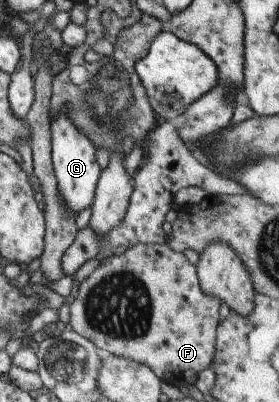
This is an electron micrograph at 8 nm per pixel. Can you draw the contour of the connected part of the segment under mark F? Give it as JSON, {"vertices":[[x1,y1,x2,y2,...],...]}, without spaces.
{"vertices":[[167,244,133,246,119,255,109,256,83,280,78,296,64,315,74,331,91,340,101,352,136,360,171,385,186,383,212,363,219,317,220,301,199,289,195,269,182,253]]}

